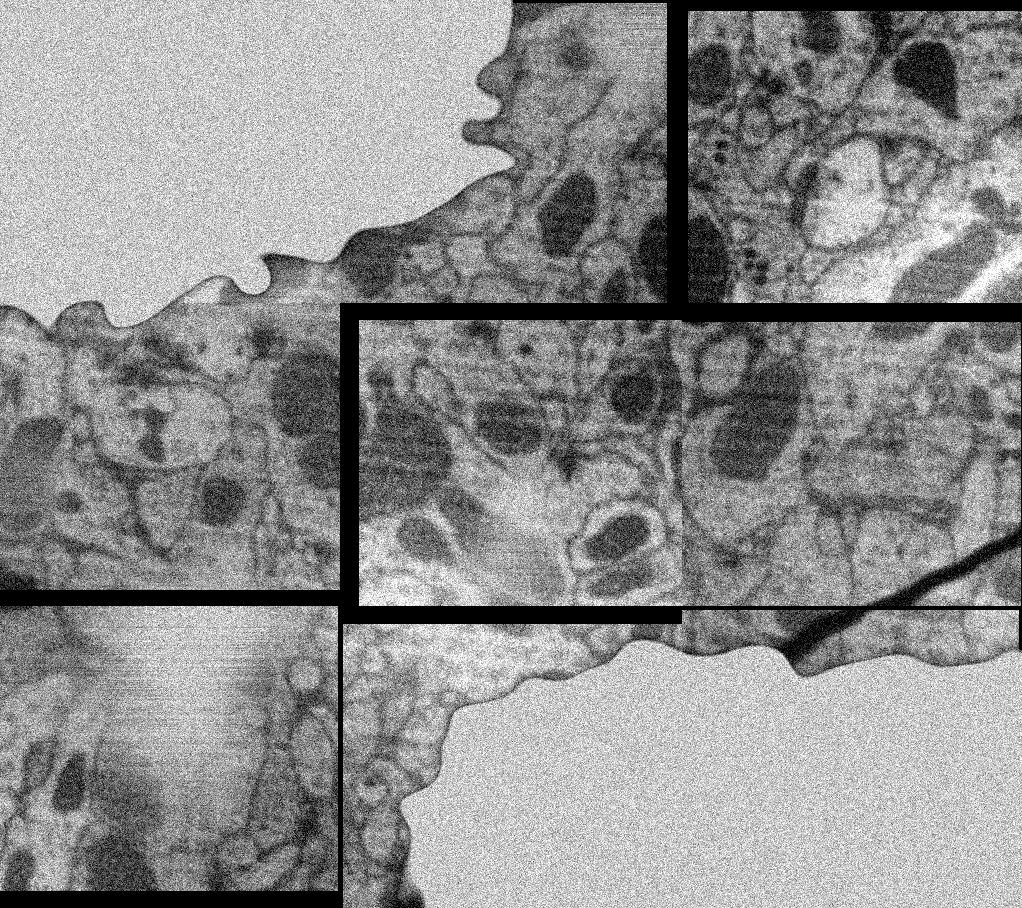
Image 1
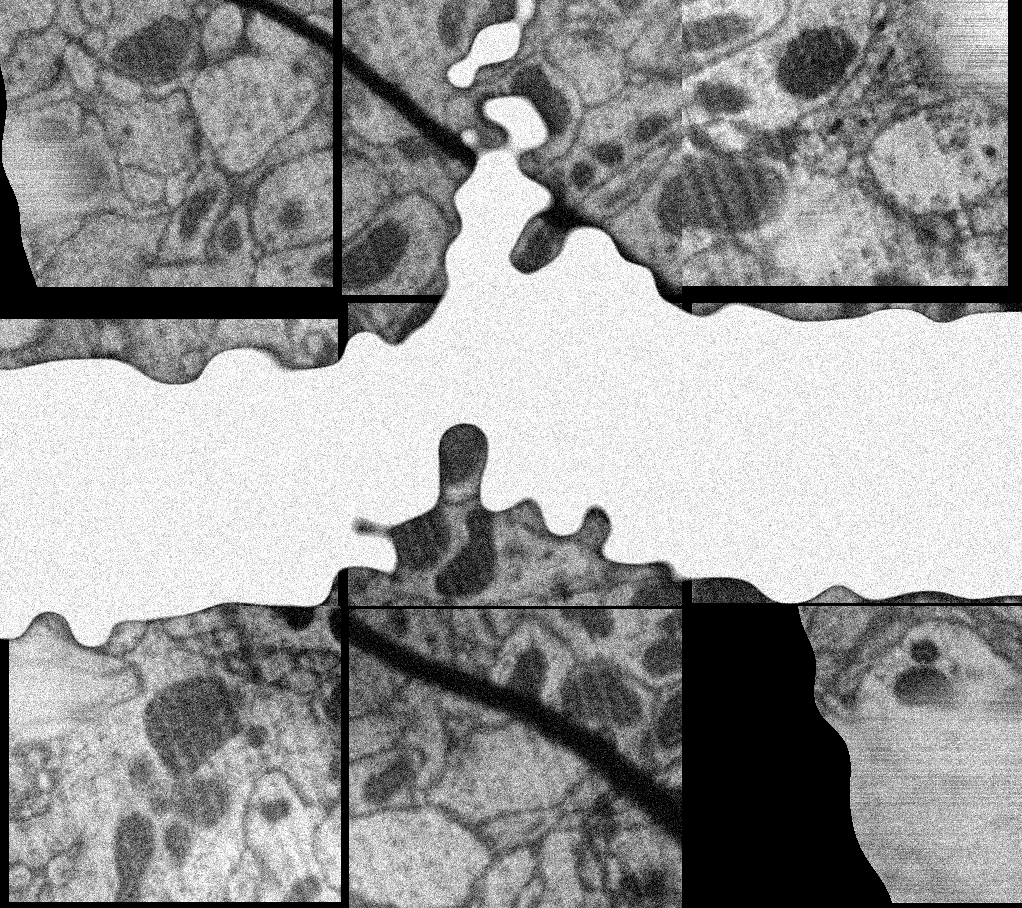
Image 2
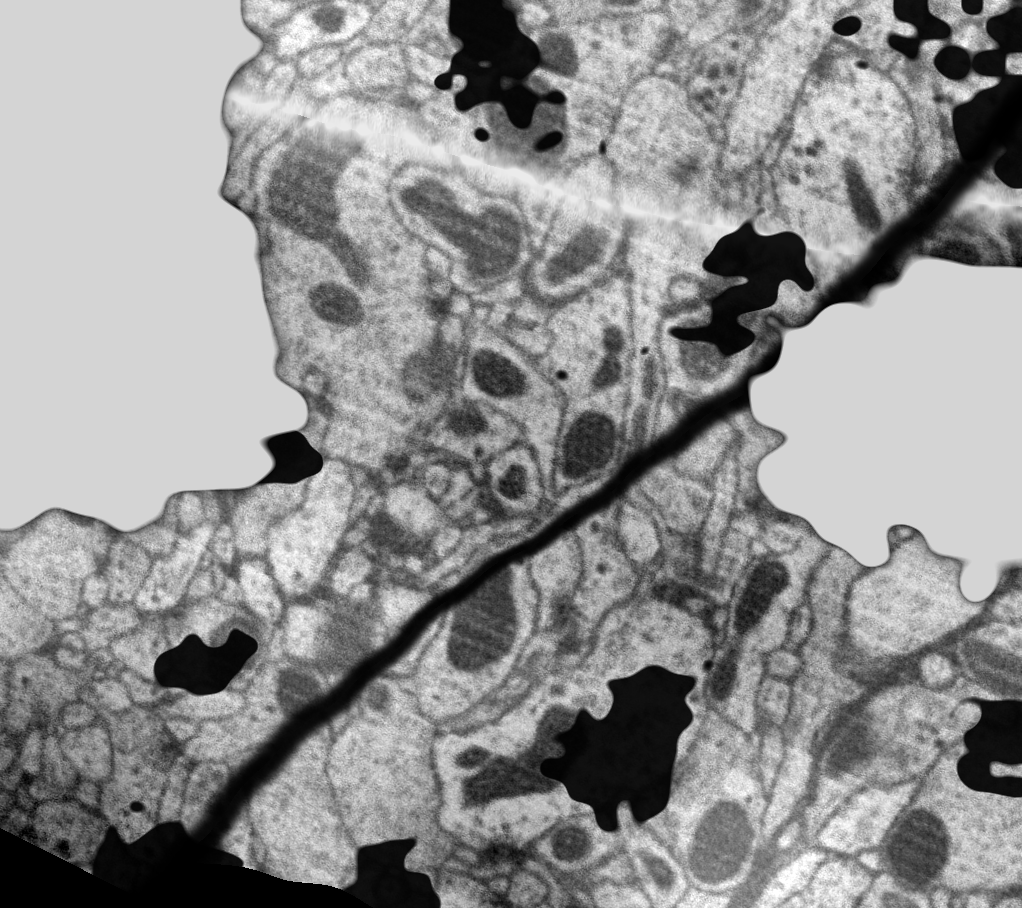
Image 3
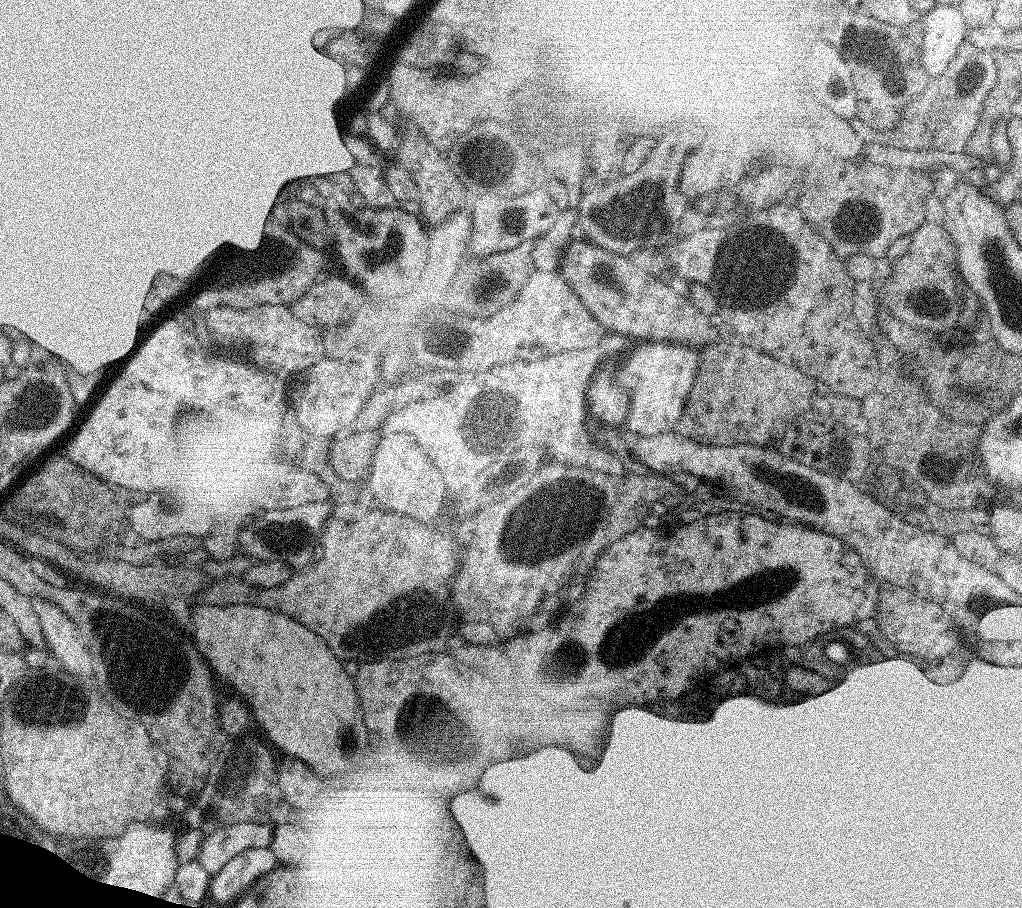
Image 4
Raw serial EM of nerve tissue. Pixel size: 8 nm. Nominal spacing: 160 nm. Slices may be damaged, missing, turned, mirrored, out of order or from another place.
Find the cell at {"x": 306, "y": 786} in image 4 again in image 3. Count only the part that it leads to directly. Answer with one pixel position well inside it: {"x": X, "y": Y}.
{"x": 1017, "y": 604}

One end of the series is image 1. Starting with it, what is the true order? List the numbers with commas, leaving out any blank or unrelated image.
1, 2, 3, 4

